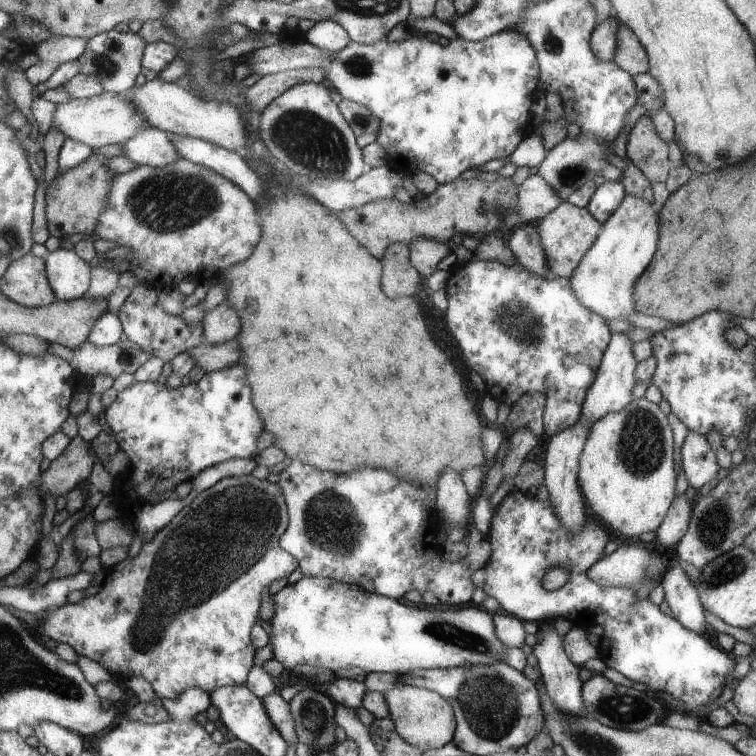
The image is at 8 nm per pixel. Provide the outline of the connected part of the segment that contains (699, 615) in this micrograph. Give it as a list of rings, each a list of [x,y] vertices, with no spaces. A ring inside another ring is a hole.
[[[673,559],[668,562],[668,570],[661,580],[664,588],[664,602],[669,604],[674,618],[680,619],[686,627],[694,630],[696,634],[711,638],[700,594],[695,584],[690,580],[680,564],[680,560]]]

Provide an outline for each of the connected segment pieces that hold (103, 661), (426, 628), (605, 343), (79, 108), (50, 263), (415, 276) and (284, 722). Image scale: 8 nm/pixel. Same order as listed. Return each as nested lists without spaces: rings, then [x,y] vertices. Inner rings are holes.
[[[252,474],[239,477],[226,477],[219,480],[211,487],[199,492],[190,504],[183,508],[170,520],[170,522],[154,534],[150,542],[143,544],[139,554],[134,558],[125,558],[116,566],[112,567],[105,576],[101,589],[95,595],[86,597],[77,603],[66,603],[61,607],[46,614],[44,620],[40,620],[38,628],[31,629],[37,636],[45,640],[52,638],[56,642],[68,644],[76,650],[79,656],[83,656],[101,664],[110,674],[113,674],[119,682],[128,678],[140,675],[152,688],[160,699],[176,698],[179,694],[189,688],[199,688],[212,694],[215,690],[223,686],[246,686],[246,676],[252,670],[254,664],[254,652],[256,648],[252,644],[252,626],[258,622],[258,610],[260,610],[260,600],[264,588],[268,588],[274,578],[288,578],[296,568],[298,562],[293,554],[286,551],[280,544],[280,540],[285,536],[286,529],[289,528],[288,504],[285,502],[285,494],[279,484],[274,484],[267,479],[258,479]]]
[[[302,577],[296,583],[288,583],[284,588],[282,588],[277,594],[272,595],[272,600],[274,602],[274,615],[268,624],[271,627],[271,632],[268,634],[270,639],[270,646],[273,650],[273,658],[278,660],[280,664],[283,664],[284,668],[294,668],[294,666],[300,666],[300,664],[308,664],[308,666],[314,666],[320,670],[325,668],[330,670],[330,672],[338,672],[338,670],[344,670],[344,668],[362,668],[367,674],[378,673],[378,672],[396,672],[405,673],[410,672],[410,670],[420,670],[420,669],[447,669],[447,668],[458,668],[459,666],[480,666],[494,664],[494,662],[506,662],[506,656],[508,656],[506,650],[508,646],[502,644],[502,640],[496,636],[496,628],[494,628],[493,616],[484,611],[481,607],[477,606],[466,606],[466,608],[458,608],[458,610],[429,610],[428,606],[426,608],[416,608],[416,605],[406,604],[402,606],[402,601],[398,599],[392,600],[386,595],[378,596],[371,592],[366,592],[362,590],[360,586],[350,586],[343,582],[336,582],[331,578],[322,577]]]
[[[476,259],[466,263],[459,262],[456,266],[452,266],[452,270],[449,272],[450,276],[448,276],[445,286],[448,307],[444,318],[446,318],[446,324],[450,326],[450,330],[452,330],[454,338],[456,338],[456,342],[458,342],[458,348],[460,348],[462,356],[466,358],[468,366],[484,380],[488,394],[499,404],[507,404],[511,407],[522,394],[540,392],[540,394],[546,396],[543,410],[543,427],[546,434],[551,437],[561,433],[562,430],[566,430],[568,426],[574,426],[574,424],[581,419],[586,393],[589,392],[593,382],[596,380],[597,370],[600,368],[605,350],[609,348],[610,341],[612,340],[612,334],[610,328],[608,328],[608,324],[606,324],[606,319],[602,318],[602,315],[594,313],[577,298],[573,286],[570,285],[569,278],[566,277],[555,276],[553,279],[541,277],[530,272],[528,269],[524,270],[522,265],[518,268],[518,264],[506,266],[506,264],[502,264],[498,261],[487,261],[484,259]]]
[[[103,91],[98,96],[72,99],[64,104],[57,104],[52,116],[51,126],[59,128],[65,138],[87,144],[90,148],[100,148],[110,144],[122,144],[134,138],[140,130],[152,128],[149,119],[130,102],[122,93],[114,94]]]
[[[56,249],[43,257],[48,268],[48,279],[60,302],[80,299],[92,284],[92,265],[74,250]]]
[[[394,243],[380,261],[384,264],[382,286],[386,284],[386,294],[390,294],[390,298],[416,294],[422,278],[412,263],[409,245]]]
[[[278,692],[267,694],[261,699],[265,703],[265,709],[268,711],[274,726],[281,731],[282,738],[285,738],[290,745],[296,746],[300,743],[289,702],[286,702]]]

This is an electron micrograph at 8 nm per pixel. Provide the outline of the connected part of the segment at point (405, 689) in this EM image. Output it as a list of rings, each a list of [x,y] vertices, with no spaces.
[[[396,685],[392,690],[383,692],[390,710],[389,718],[395,724],[396,732],[408,744],[416,746],[425,753],[446,746],[454,734],[454,713],[452,704],[442,695],[425,687]]]

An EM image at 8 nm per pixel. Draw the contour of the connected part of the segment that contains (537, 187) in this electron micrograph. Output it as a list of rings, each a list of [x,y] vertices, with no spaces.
[[[538,172],[530,174],[519,186],[518,210],[526,225],[538,223],[565,200]]]

